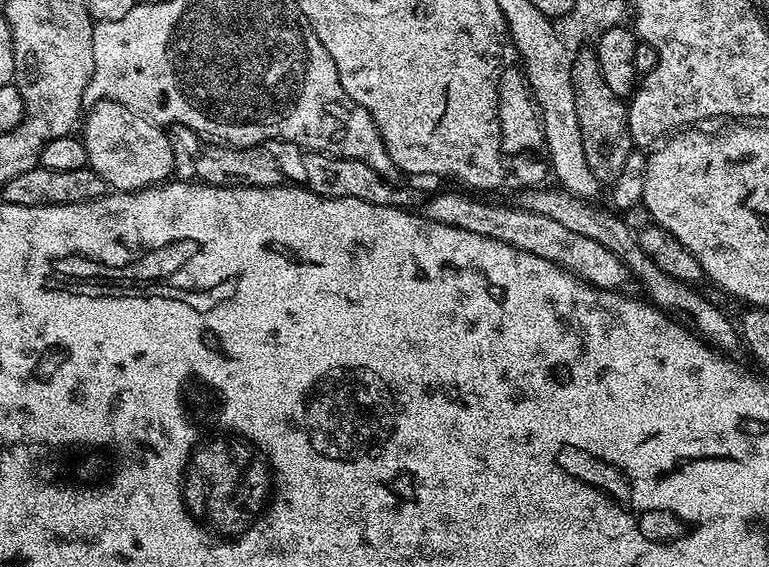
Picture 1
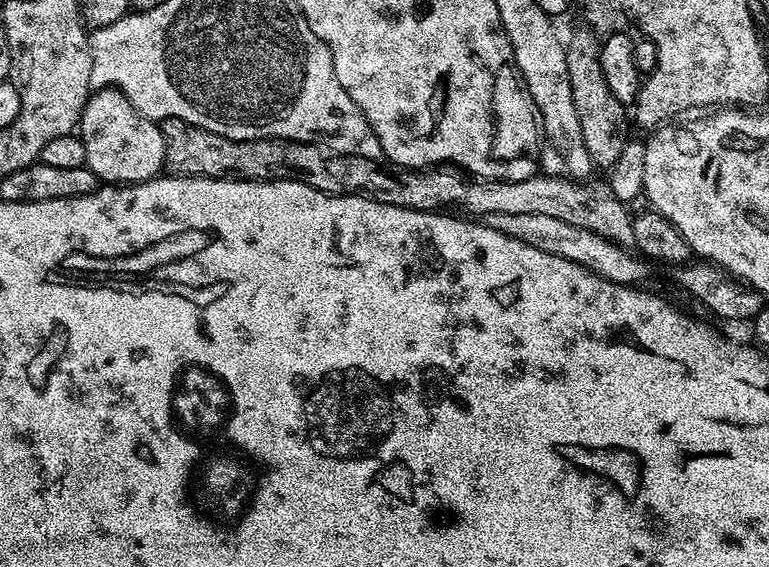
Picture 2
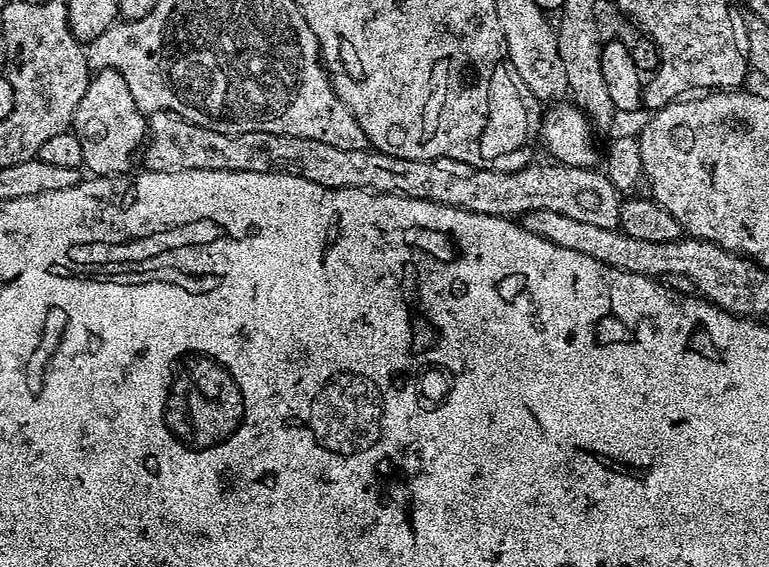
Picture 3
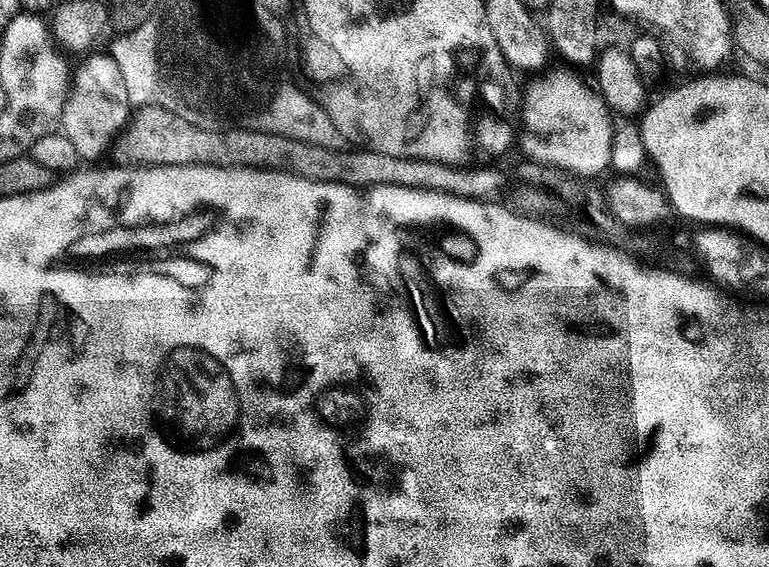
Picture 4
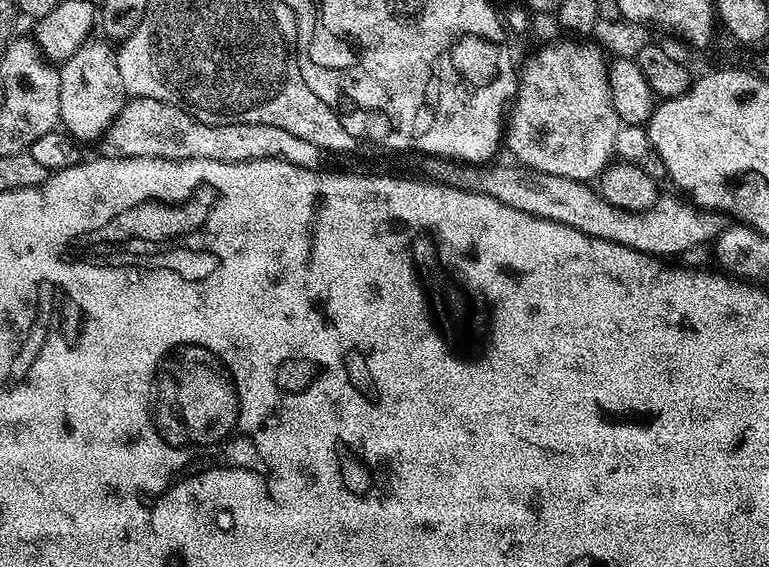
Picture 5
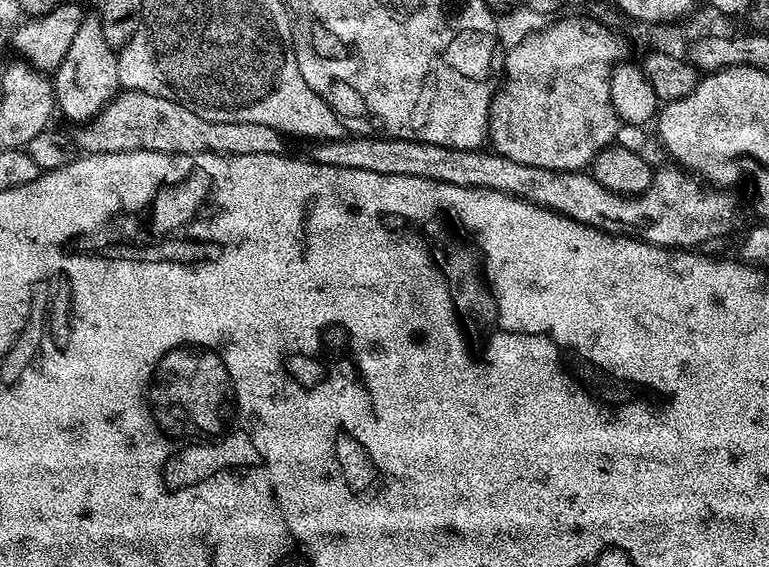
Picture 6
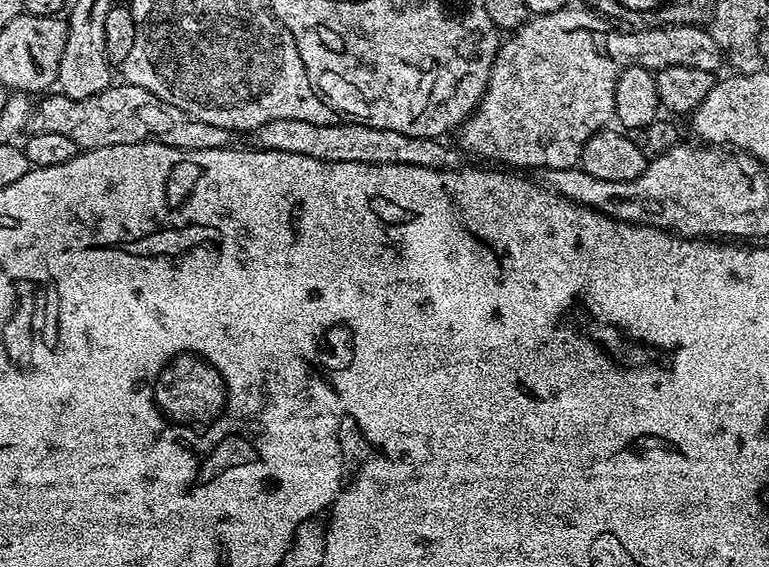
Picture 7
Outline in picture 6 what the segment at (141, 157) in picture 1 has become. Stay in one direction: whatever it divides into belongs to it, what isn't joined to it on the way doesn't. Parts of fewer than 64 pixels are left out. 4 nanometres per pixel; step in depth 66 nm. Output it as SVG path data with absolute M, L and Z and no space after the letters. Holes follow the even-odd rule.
M85 15L78 26L78 34L74 34L74 42L70 42L66 58L56 67L54 91L57 109L61 113L64 111L75 122L83 122L96 116L121 91L118 56L113 48L106 46L99 15Z

